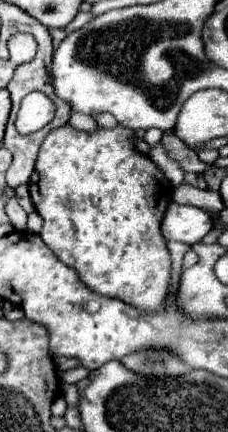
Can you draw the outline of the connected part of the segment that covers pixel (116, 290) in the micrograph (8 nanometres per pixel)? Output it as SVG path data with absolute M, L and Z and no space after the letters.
M70 125L50 131L40 147L28 191L36 211L44 219L40 237L62 263L78 271L80 279L84 279L92 291L122 299L154 315L164 307L170 291L170 253L158 227L168 207L172 185L152 159L134 149L130 135L134 135L134 131L122 125L116 129L100 127L94 135L76 131Z

